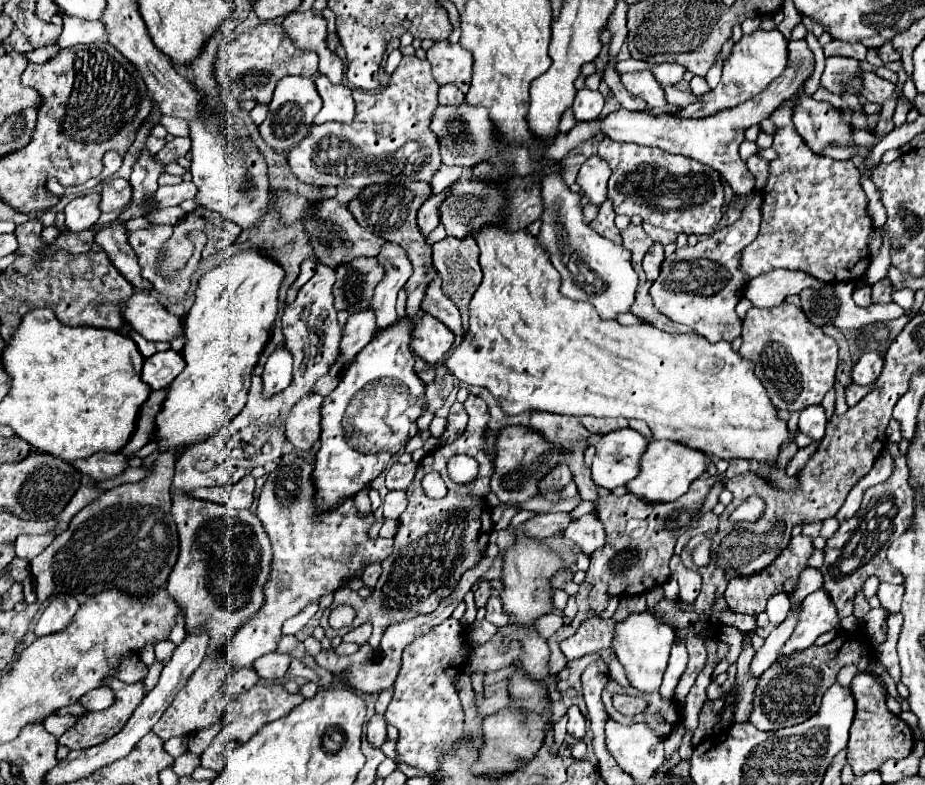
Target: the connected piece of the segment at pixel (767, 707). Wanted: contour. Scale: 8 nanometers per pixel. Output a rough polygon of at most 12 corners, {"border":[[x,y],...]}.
{"border":[[840,631],[758,679],[750,723],[804,723],[844,665],[868,671],[866,633]]}

